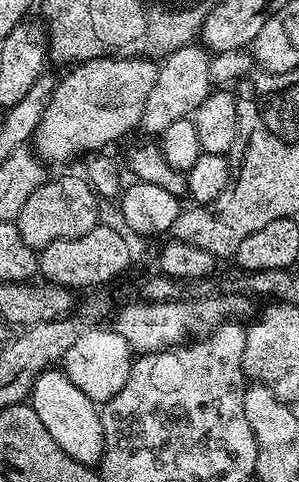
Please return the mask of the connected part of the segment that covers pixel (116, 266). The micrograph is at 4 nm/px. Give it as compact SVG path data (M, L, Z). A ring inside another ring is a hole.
M100 222L94 230L82 234L82 238L62 238L58 242L50 242L50 246L39 249L39 275L49 284L69 290L96 288L99 284L116 279L132 260L132 248L127 240L129 237L117 228L107 228L104 222Z

